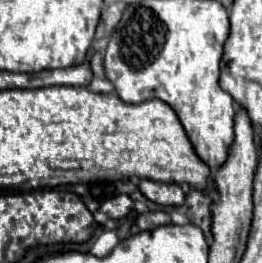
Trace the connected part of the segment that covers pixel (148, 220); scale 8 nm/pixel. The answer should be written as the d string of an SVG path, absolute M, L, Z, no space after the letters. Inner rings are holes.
M163 210L147 212L147 214L139 216L137 222L135 222L137 230L151 230L151 228L157 228L157 226L163 226L163 224L171 224L171 216Z

